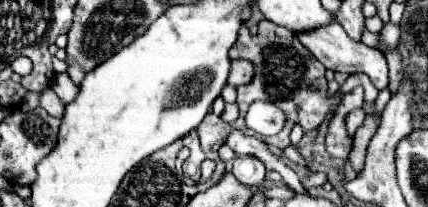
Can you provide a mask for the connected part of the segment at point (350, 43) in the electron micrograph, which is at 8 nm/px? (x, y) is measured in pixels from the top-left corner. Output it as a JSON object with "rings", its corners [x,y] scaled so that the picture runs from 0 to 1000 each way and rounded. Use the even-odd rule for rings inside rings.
{"rings":[[[776,97],[762,126],[743,126],[729,145],[710,145],[710,155],[692,155],[687,164],[762,329],[776,329],[785,348],[808,348],[808,357],[832,357],[832,348],[850,348],[860,357],[860,377],[869,386],[869,406],[893,435],[907,415],[907,319],[902,319],[902,280],[888,242],[855,222],[850,203],[832,203],[822,193],[804,135],[790,116],[790,97]]]}

